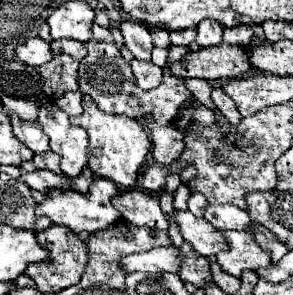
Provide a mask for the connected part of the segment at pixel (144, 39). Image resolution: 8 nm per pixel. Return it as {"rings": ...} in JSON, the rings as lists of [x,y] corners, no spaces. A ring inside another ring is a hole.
{"rings":[[[127,19],[119,25],[119,31],[123,33],[123,39],[125,39],[125,47],[133,53],[135,59],[141,59],[141,61],[151,61],[151,49],[153,49],[153,41],[151,41],[151,35],[149,35],[149,27],[139,23],[139,21],[133,21],[133,19]]]}

